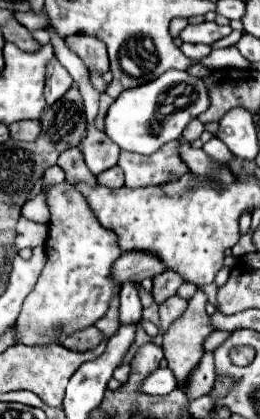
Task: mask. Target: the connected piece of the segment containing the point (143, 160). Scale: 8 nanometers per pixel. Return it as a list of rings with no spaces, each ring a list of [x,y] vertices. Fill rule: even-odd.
[[[179,141],[165,143],[153,155],[139,155],[121,151],[119,163],[125,173],[127,187],[147,187],[147,185],[161,185],[173,181],[187,173],[187,165],[179,157]]]

